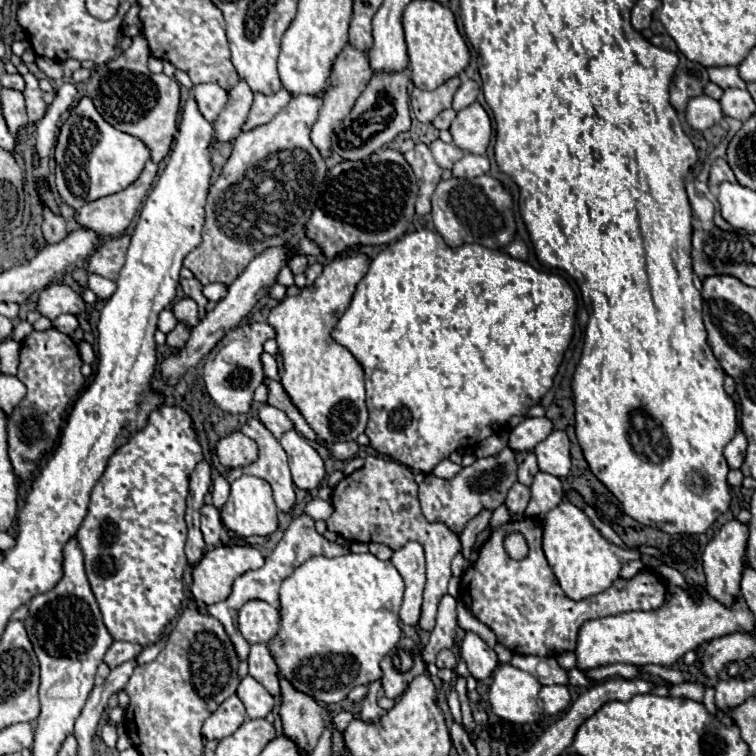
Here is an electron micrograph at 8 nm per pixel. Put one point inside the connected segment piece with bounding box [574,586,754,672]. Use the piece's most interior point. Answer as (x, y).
(662, 636)

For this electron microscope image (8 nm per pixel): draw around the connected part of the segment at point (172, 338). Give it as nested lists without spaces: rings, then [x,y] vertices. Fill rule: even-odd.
[[[178,322],[176,328],[168,332],[168,346],[172,346],[172,348],[182,348],[182,346],[186,344],[188,336],[190,336],[190,328],[188,328],[184,322]]]

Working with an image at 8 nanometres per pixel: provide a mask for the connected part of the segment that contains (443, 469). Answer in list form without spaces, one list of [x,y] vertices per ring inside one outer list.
[[[442,460],[436,468],[434,468],[434,476],[438,476],[438,478],[454,478],[458,472],[462,470],[462,466],[458,466],[458,464],[454,464],[454,462],[450,462],[450,460]]]

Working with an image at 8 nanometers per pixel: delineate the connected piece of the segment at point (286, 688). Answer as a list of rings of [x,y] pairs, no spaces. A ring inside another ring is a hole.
[[[280,678],[280,688],[282,688],[280,718],[284,734],[292,738],[306,754],[310,754],[326,726],[324,712],[316,700],[298,692],[288,680]]]

